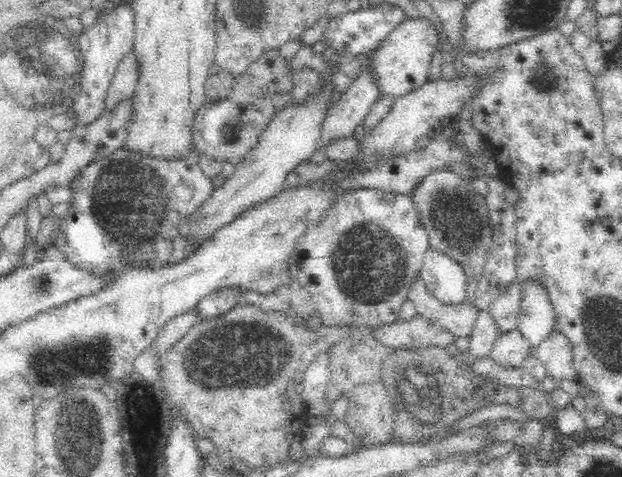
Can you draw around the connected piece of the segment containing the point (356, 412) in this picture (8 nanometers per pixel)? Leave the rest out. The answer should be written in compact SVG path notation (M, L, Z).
M379 383L356 386L348 396L349 405L342 421L349 432L353 434L355 440L354 444L348 444L347 438L344 438L344 443L348 447L349 453L362 451L369 447L380 447L380 444L386 445L388 440L392 440L392 430L394 430L393 410L386 396L386 388Z

